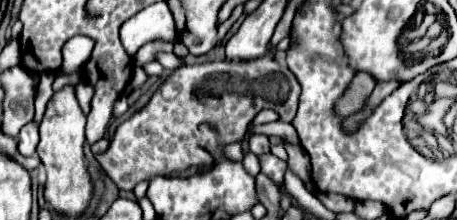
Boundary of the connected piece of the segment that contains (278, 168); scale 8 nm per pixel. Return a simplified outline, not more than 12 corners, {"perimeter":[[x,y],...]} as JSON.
{"perimeter":[[260,154],[260,172],[280,188],[284,196],[286,162],[274,154]]}

